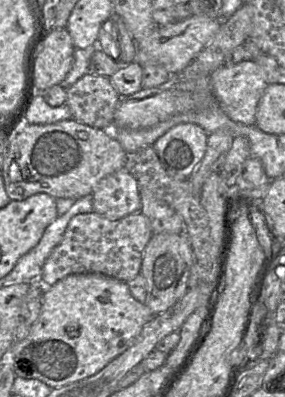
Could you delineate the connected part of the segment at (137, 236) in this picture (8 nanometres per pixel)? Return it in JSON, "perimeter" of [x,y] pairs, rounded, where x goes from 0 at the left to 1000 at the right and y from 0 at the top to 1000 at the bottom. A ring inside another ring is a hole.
{"perimeter":[[[319,534],[270,539],[242,557],[214,610],[161,652],[133,708],[175,723],[246,690],[354,688],[446,710],[491,690],[502,635],[537,587],[523,554],[477,534],[386,557]]]}

